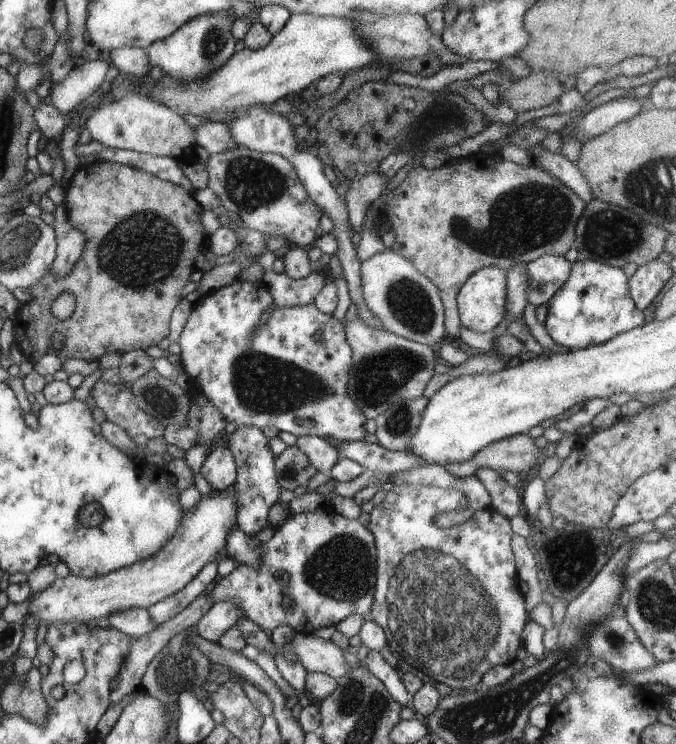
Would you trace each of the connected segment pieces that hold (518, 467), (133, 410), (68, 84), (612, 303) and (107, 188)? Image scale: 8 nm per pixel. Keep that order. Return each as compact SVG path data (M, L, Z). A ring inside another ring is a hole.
M527 433L507 436L507 438L487 444L470 460L459 463L449 462L441 468L455 478L474 475L480 467L507 470L524 475L529 468L537 464L537 457L540 456L540 450L535 448L533 442L534 440L531 440Z
M97 381L89 395L105 415L106 421L119 426L139 448L146 449L145 443L149 438L163 435L164 427L137 408L133 394L123 383L107 385Z
M103 60L77 62L61 82L53 82L45 101L57 112L66 114L93 93L106 86L114 72Z
M577 259L570 264L569 277L563 286L547 302L547 314L541 327L555 344L567 350L581 350L643 325L648 314L635 308L629 298L627 280L619 267Z
M113 162L111 180L95 182L94 165L78 166L64 190L64 204L69 222L85 234L81 257L71 266L71 272L67 272L67 276L57 278L55 274L47 272L37 282L33 282L29 286L31 298L25 304L20 304L13 320L13 342L25 360L31 364L52 352L50 339L54 333L64 338L55 355L62 362L79 359L91 363L98 361L105 353L121 354L145 349L166 338L169 334L171 312L180 302L179 292L195 270L196 252L202 249L205 243L203 226L199 222L202 210L192 193L181 186L159 180L143 170ZM61 292L72 294L75 300L73 314L66 320L55 319L50 311L53 300Z

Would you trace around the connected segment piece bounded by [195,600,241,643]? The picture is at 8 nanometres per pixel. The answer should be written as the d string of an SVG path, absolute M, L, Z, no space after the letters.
M217 602L199 618L199 622L195 624L195 633L204 640L216 643L223 632L235 625L240 615L231 602Z

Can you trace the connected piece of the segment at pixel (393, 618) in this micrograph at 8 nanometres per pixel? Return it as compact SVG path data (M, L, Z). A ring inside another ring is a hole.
M395 484L391 490L385 492L383 501L373 506L373 510L369 513L369 524L366 527L374 537L376 549L376 580L373 603L369 611L371 619L383 630L385 638L387 638L386 646L392 654L398 654L413 669L422 672L435 682L448 686L453 692L475 690L479 687L483 674L489 671L489 668L497 665L510 665L516 660L516 651L521 646L521 630L529 620L524 608L524 594L521 594L519 590L514 557L510 548L511 536L514 534L511 531L509 519L503 518L501 514L497 514L488 507L485 510L473 512L469 520L465 520L463 524L451 526L449 530L445 530L443 536L439 536L439 527L435 526L433 522L435 515L463 510L467 504L465 496L455 488Z

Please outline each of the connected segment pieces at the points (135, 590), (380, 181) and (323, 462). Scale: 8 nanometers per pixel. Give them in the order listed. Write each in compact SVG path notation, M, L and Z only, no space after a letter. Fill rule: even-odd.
M233 487L221 492L213 490L211 494L201 496L201 500L193 508L184 511L179 528L159 552L155 552L147 560L135 562L102 576L87 578L69 573L65 578L55 578L47 588L30 596L26 616L33 616L37 626L44 621L48 624L86 624L89 620L109 618L113 612L123 612L129 608L148 610L153 604L178 592L207 562L215 560L219 550L225 547L227 532L236 524L235 508L237 500Z
M378 169L359 176L351 181L345 192L345 209L347 210L350 232L359 232L363 226L368 207L385 192L389 178L385 178Z
M301 436L295 442L295 446L307 456L311 467L318 473L328 472L338 462L336 449L323 438Z

